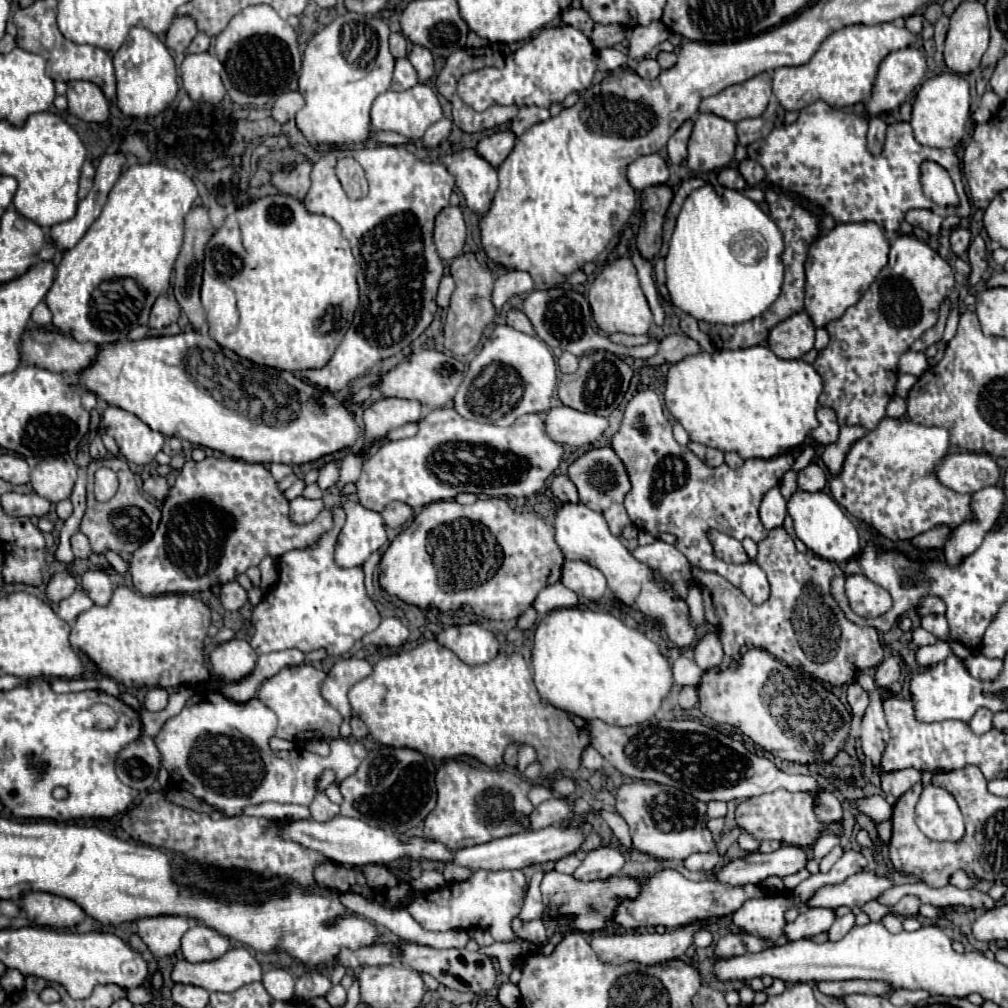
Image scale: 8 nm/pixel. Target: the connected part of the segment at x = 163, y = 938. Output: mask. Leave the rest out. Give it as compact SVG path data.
M143 917L137 921L137 935L155 957L173 955L187 929L189 921L185 917Z

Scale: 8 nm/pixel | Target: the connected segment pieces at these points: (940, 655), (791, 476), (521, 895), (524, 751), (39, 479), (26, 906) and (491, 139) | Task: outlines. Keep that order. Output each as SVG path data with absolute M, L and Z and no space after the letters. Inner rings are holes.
M937 641L935 645L925 645L925 647L915 649L915 659L917 659L917 665L921 665L921 667L937 665L939 661L943 661L949 655L951 655L949 641Z
M789 469L783 475L783 479L779 482L779 488L784 499L789 499L797 491L797 473L793 469Z
M475 871L471 879L461 883L447 883L437 891L421 893L407 909L411 917L427 931L449 931L481 927L491 933L495 941L515 941L517 933L511 923L523 907L527 893L527 879L523 871Z
M521 745L521 747L519 747L519 763L517 763L517 769L523 773L525 767L535 761L535 757L537 757L537 755L535 755L535 749L533 749L531 745Z
M53 459L41 461L31 471L31 485L37 495L49 499L51 503L59 503L71 495L71 489L77 479L77 467L73 461Z
M27 893L27 897L21 897L19 907L29 921L53 929L73 927L85 917L79 905L51 893Z
M497 131L493 135L487 135L483 141L479 141L477 151L481 157L485 157L493 167L499 167L507 155L511 153L513 145L515 145L515 133L507 131Z

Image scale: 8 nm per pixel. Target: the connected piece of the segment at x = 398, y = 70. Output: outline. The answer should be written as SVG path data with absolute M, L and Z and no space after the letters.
M407 57L397 59L395 61L395 73L393 73L393 91L405 91L411 89L419 83L417 79L417 71L413 69L413 65L409 63Z

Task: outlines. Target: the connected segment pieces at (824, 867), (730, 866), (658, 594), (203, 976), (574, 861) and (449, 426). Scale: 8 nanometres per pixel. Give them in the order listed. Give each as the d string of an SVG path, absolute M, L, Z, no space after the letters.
M837 845L837 847L833 847L823 859L821 859L821 863L819 863L819 869L823 871L823 873L827 873L831 867L833 867L833 863L839 859L843 855L843 847L841 845Z
M779 847L773 853L753 851L745 857L733 859L721 869L715 871L715 879L727 885L747 885L747 883L761 883L771 875L785 877L801 871L807 863L805 849L801 847Z
M563 503L555 511L555 541L561 547L565 559L581 559L589 565L595 565L607 579L609 589L617 599L621 599L631 609L649 615L651 619L661 621L669 639L679 647L689 647L695 639L695 625L689 617L689 607L685 601L673 595L673 589L659 577L657 571L639 563L619 541L619 537L611 535L607 521L601 513L585 507L583 503Z
M231 947L223 957L205 963L177 961L171 969L173 983L189 983L213 991L231 993L243 985L261 981L261 967L245 947Z
M567 855L567 857L563 857L563 859L559 859L559 861L555 863L555 871L571 875L571 873L579 867L579 863L581 863L581 859L579 859L577 855Z
M441 407L429 411L419 421L419 431L415 437L391 441L381 445L365 463L361 477L357 479L357 497L365 509L383 511L391 501L403 501L417 509L435 501L455 499L459 493L475 493L489 497L527 497L537 493L545 481L559 467L563 457L563 447L551 441L543 429L543 417L539 413L529 413L519 417L509 427L485 425L477 421L467 421L453 407Z

